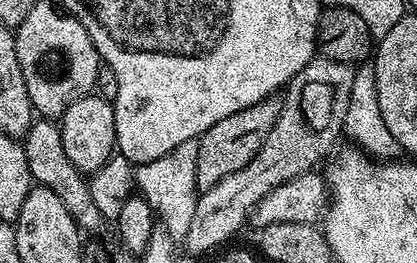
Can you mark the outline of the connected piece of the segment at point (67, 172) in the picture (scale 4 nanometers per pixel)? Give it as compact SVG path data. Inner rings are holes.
M52 120L33 121L22 141L33 183L50 188L50 192L54 192L54 196L58 196L58 200L66 204L66 212L70 212L70 216L81 231L100 230L106 226L102 212L98 212L98 204L94 204L94 196L90 196L88 178L81 174L78 168L74 168L70 156L66 156L66 148L62 148L59 125Z

